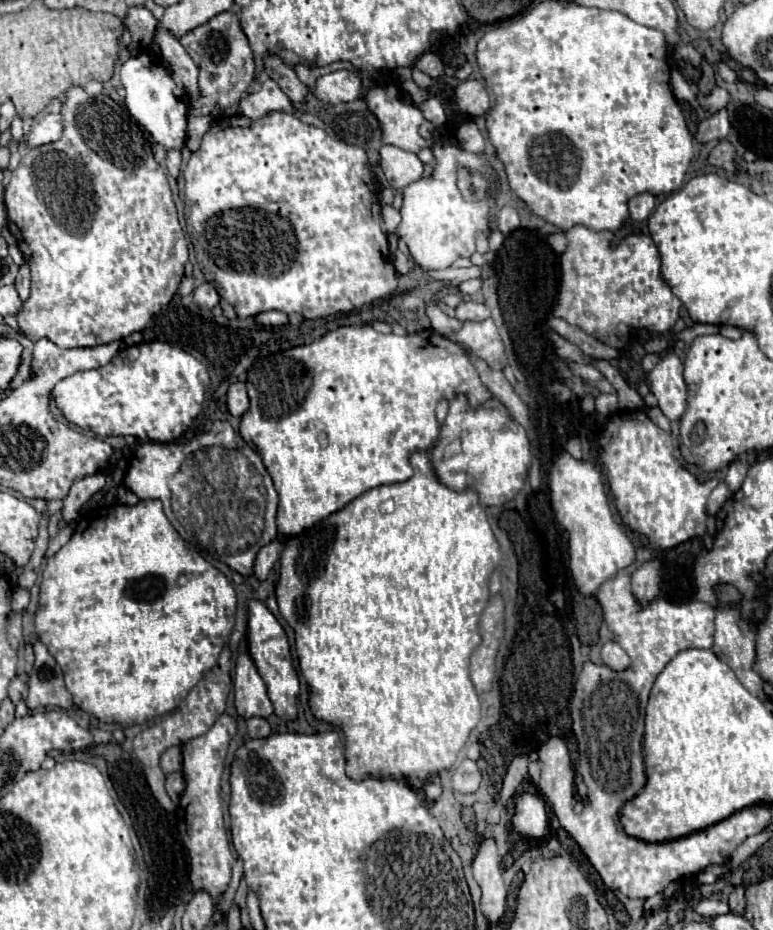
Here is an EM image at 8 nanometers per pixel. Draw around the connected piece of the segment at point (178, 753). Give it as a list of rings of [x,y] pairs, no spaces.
[[[172,746],[172,748],[168,748],[168,750],[162,754],[160,766],[162,766],[162,770],[164,770],[166,774],[182,770],[182,750],[180,750],[178,746]]]

